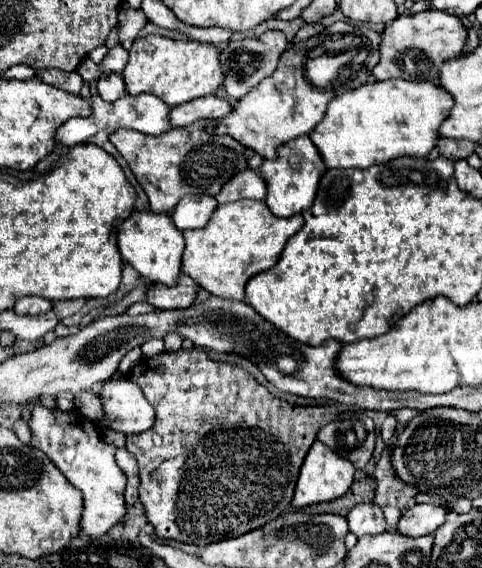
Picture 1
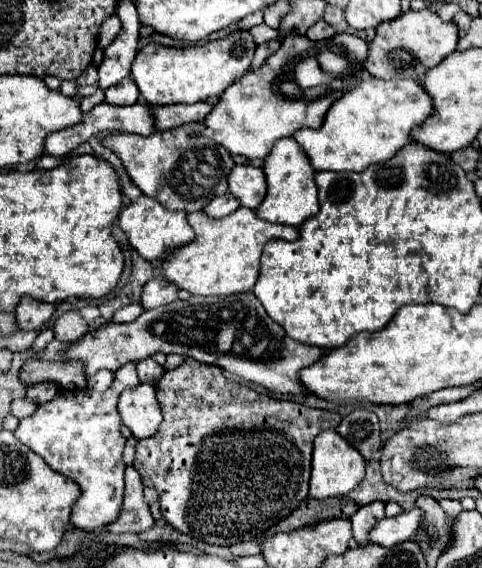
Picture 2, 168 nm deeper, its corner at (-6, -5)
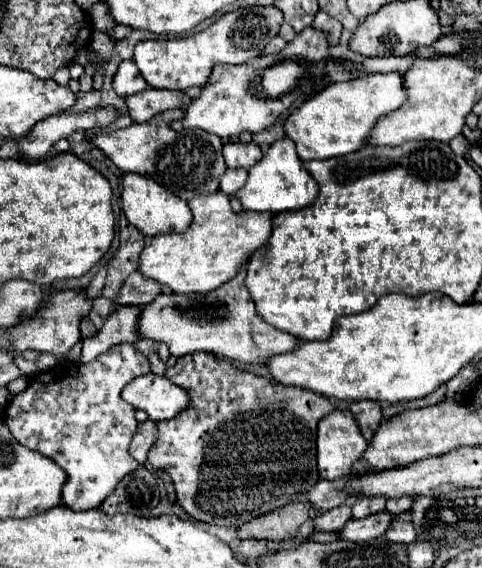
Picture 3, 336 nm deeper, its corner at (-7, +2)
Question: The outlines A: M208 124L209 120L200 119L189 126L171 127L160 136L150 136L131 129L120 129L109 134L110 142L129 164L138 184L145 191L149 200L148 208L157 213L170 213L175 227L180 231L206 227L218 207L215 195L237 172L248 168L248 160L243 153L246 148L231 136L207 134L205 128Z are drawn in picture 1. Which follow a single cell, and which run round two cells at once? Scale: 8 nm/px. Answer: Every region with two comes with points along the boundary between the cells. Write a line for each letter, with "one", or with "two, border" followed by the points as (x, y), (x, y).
A: two, border (214, 197), (209, 194), (188, 194), (176, 205), (171, 213)

